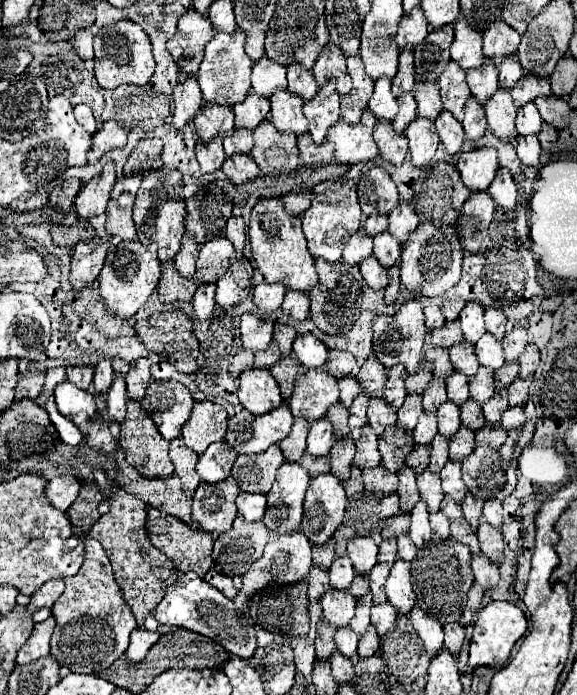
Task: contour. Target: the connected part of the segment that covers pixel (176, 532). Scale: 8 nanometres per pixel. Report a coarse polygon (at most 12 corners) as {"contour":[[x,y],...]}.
{"contour":[[149,507],[149,539],[181,573],[211,569],[213,537]]}

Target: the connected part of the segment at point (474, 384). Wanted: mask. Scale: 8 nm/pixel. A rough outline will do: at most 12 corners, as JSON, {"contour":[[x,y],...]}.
{"contour":[[479,367],[469,379],[471,399],[483,405],[495,391],[493,371]]}

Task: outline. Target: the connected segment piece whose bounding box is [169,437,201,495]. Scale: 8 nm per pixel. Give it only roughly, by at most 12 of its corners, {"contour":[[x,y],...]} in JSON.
{"contour":[[183,437],[169,443],[169,457],[185,493],[199,485],[197,453]]}

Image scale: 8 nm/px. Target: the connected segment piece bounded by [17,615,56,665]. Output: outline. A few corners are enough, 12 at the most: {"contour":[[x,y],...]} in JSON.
{"contour":[[51,615],[33,627],[17,653],[19,665],[49,655],[55,626]]}

